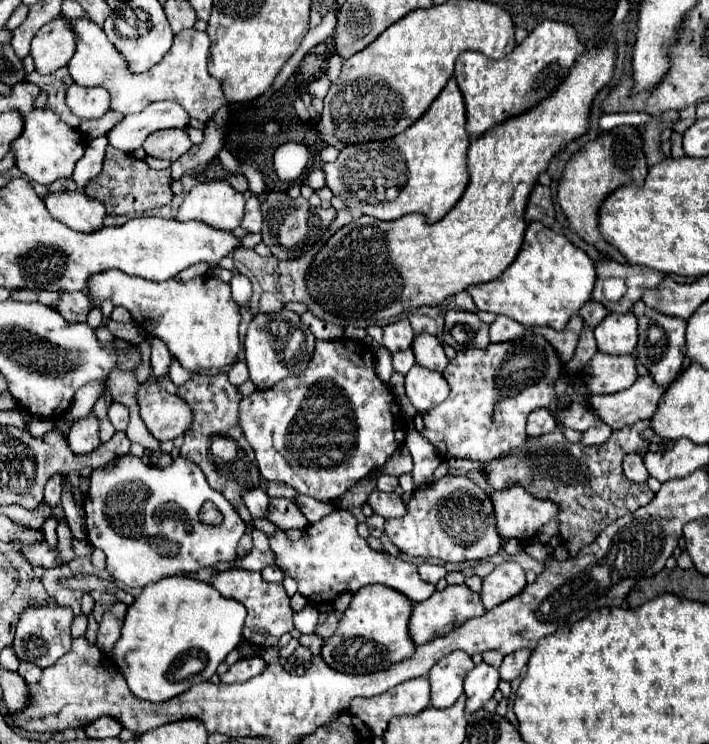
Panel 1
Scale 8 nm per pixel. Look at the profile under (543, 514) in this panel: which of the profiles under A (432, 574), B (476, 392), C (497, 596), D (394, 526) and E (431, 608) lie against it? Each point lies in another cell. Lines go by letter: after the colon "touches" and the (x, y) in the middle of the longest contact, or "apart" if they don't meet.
A: apart
B: apart
C: apart
D: touches (494, 519)
E: apart

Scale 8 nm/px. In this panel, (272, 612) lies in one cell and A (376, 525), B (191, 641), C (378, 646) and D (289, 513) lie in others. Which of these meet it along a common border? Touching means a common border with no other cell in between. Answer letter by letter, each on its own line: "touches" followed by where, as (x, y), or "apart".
A: apart
B: touches (234, 600)
C: apart
D: apart

